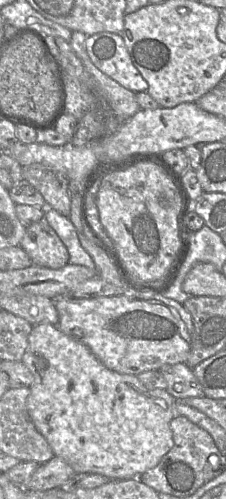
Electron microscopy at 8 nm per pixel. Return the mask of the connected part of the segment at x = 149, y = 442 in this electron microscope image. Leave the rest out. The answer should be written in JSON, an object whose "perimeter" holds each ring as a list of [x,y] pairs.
{"perimeter":[[[40,323],[34,325],[28,338],[28,347],[23,355],[22,362],[31,371],[34,381],[29,387],[27,398],[28,415],[39,433],[48,442],[54,456],[60,457],[72,467],[75,473],[97,473],[110,480],[124,480],[137,478],[149,469],[154,468],[174,445],[170,423],[176,414],[176,399],[164,389],[149,389],[145,387],[137,376],[125,375],[106,368],[86,347],[79,341],[64,334],[56,325]]]}

